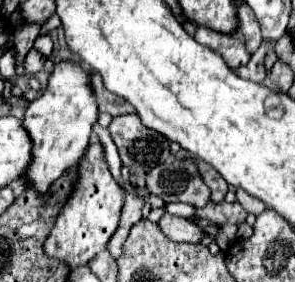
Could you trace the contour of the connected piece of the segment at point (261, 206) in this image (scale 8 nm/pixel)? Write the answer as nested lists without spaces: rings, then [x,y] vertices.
[[[237,189],[237,199],[239,199],[239,203],[243,205],[243,209],[245,209],[247,213],[259,215],[259,213],[263,213],[263,211],[265,211],[265,203],[263,203],[263,201],[259,201],[257,197],[253,197],[253,195],[245,193],[243,189]]]

